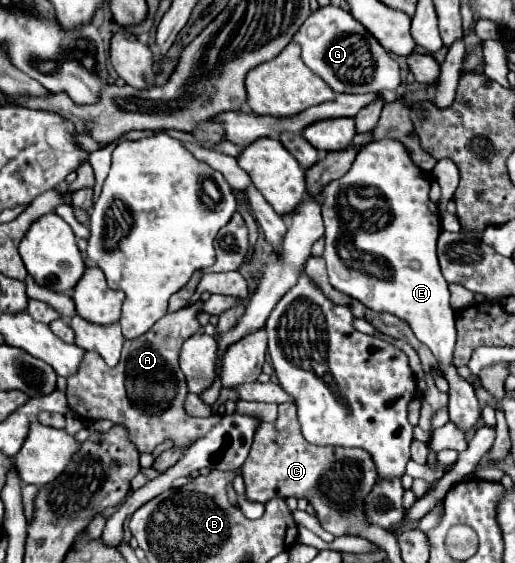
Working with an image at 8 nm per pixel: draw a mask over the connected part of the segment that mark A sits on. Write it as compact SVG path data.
M202 301L186 305L176 313L166 313L148 333L124 343L122 359L116 367L106 367L98 353L88 351L82 367L78 369L78 375L68 381L66 397L70 409L80 419L110 419L112 423L126 425L130 439L136 443L140 453L152 453L168 439L174 443L174 447L188 449L225 415L236 411L235 401L225 403L223 415L216 413L206 419L190 417L184 409L188 385L178 365L178 355L182 343L200 329L198 313L202 313Z

